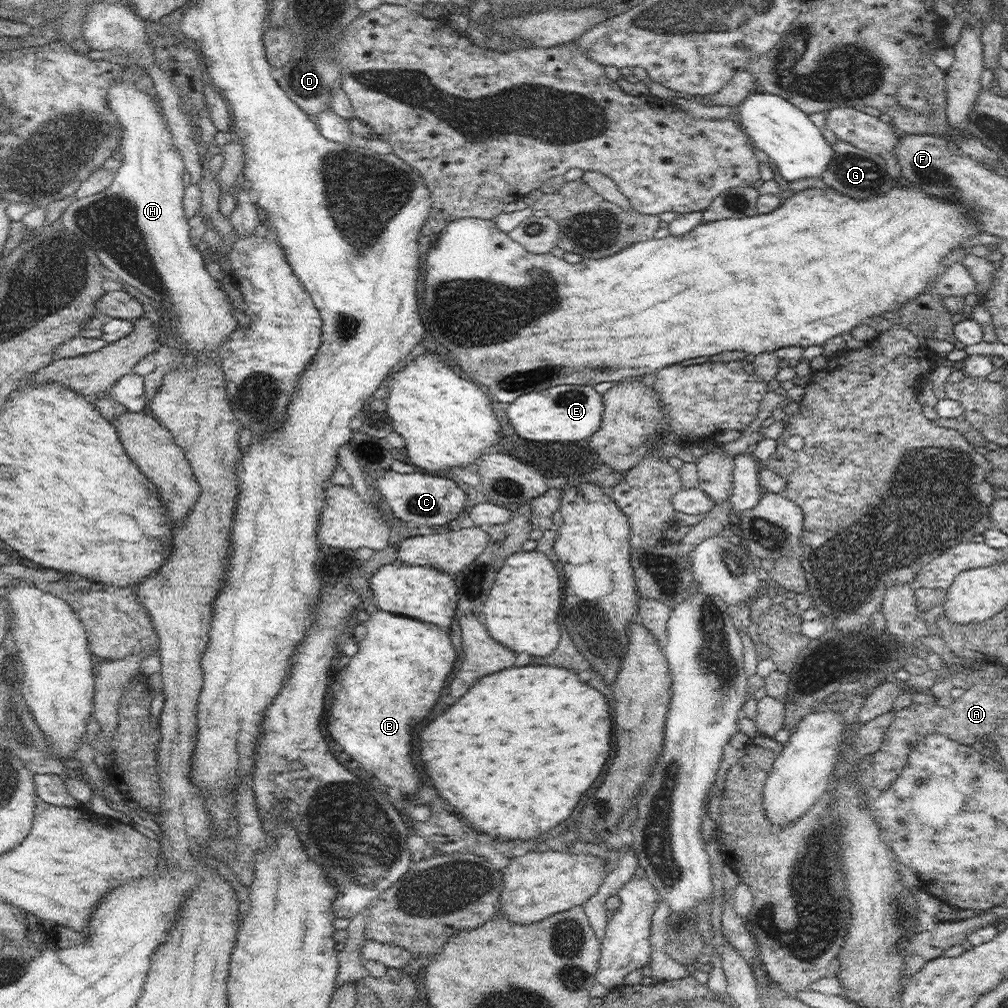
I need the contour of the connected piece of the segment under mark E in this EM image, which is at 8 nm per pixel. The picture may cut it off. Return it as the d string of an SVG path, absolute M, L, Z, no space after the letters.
M558 386L516 398L508 406L506 416L520 436L542 442L590 438L600 428L603 412L602 395L592 386Z

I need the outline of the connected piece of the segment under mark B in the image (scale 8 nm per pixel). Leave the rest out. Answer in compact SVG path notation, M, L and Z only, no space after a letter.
M376 608L364 622L366 635L358 645L358 652L350 658L348 666L340 670L340 692L330 706L328 732L364 770L372 772L386 786L396 786L402 792L412 792L420 786L420 776L410 760L412 728L436 704L446 678L456 662L456 652L450 644L450 635L438 625L416 620L414 617L386 612Z

